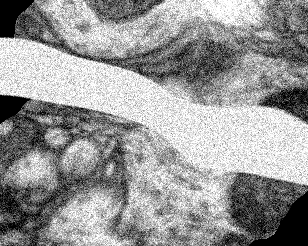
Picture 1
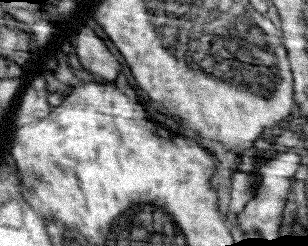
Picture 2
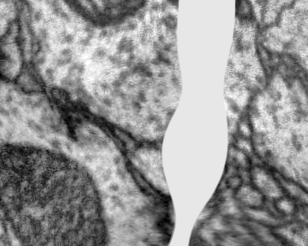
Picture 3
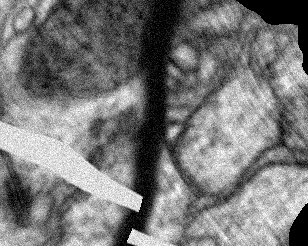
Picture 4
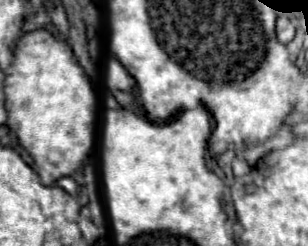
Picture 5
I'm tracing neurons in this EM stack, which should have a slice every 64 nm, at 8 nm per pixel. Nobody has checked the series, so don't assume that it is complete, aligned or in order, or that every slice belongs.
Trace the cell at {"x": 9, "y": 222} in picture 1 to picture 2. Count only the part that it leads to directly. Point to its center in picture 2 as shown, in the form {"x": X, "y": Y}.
{"x": 11, "y": 43}

